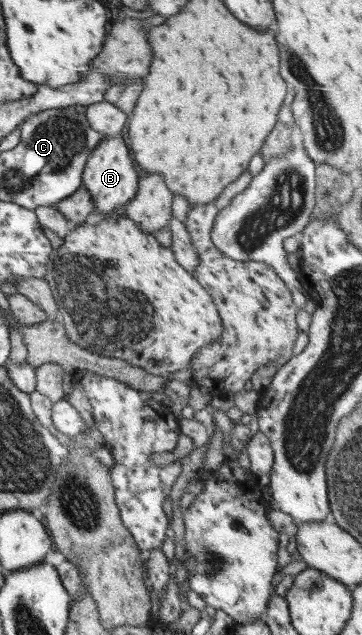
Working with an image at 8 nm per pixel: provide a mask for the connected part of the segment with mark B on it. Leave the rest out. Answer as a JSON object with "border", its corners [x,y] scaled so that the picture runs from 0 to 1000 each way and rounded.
{"border":[[[290,214],[243,241],[224,272],[224,291],[249,304],[254,323],[271,335],[285,340],[318,339],[334,335],[343,323],[376,307],[381,272],[384,268],[359,250],[354,235],[334,216]]]}

